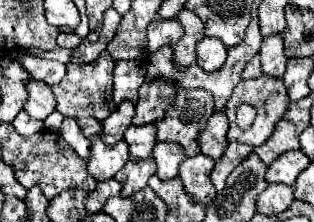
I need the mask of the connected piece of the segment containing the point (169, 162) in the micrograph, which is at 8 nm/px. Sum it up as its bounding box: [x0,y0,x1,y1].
[152,143,184,181]

